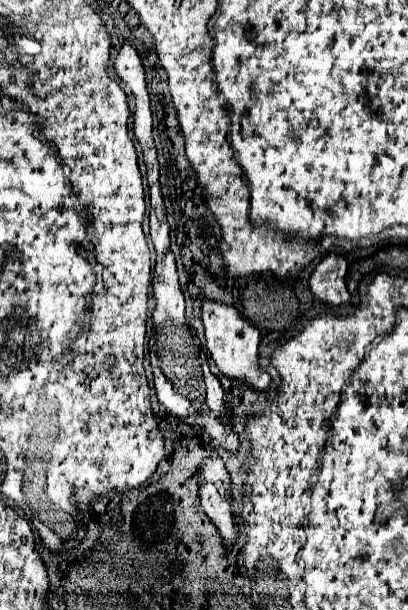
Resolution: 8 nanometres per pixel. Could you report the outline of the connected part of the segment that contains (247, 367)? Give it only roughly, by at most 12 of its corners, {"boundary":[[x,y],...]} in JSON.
{"boundary":[[201,302],[205,342],[217,368],[255,390],[259,330],[235,306]]}

